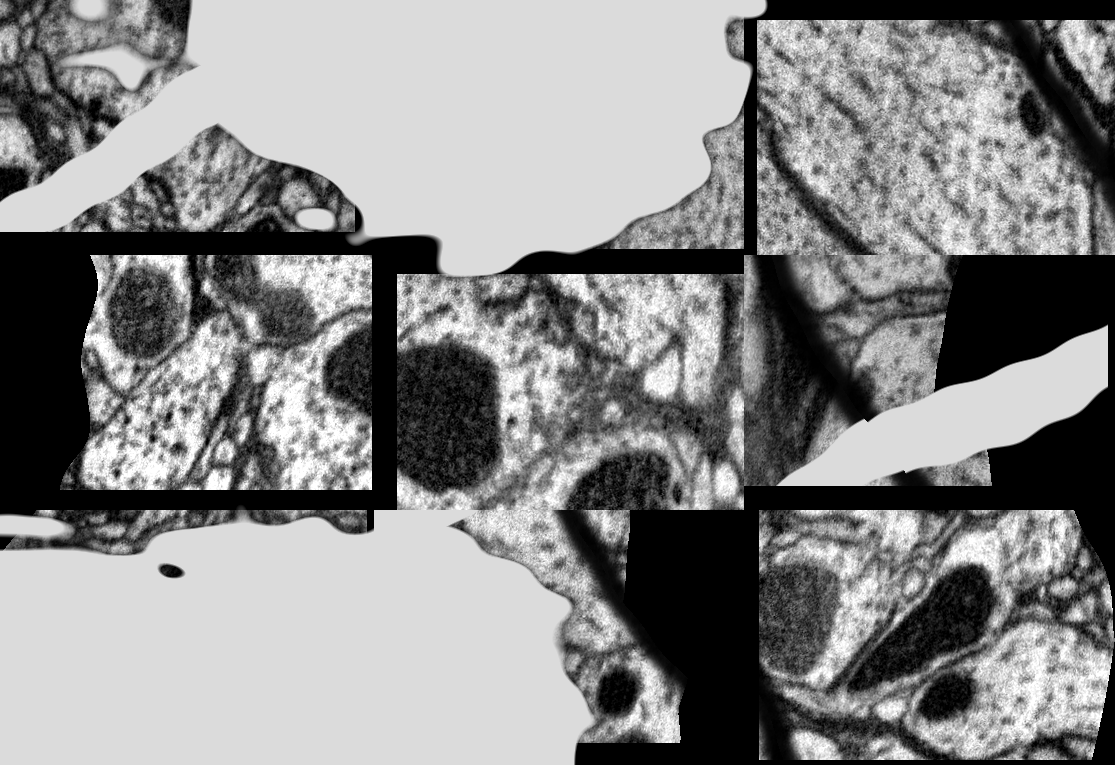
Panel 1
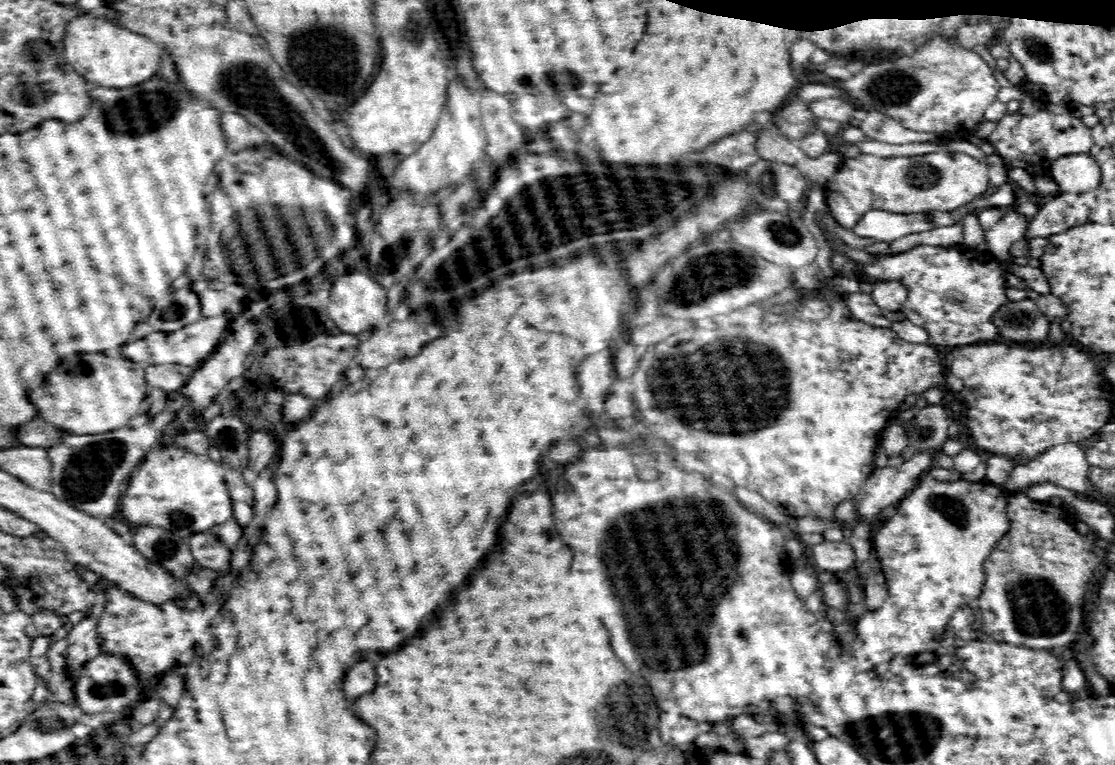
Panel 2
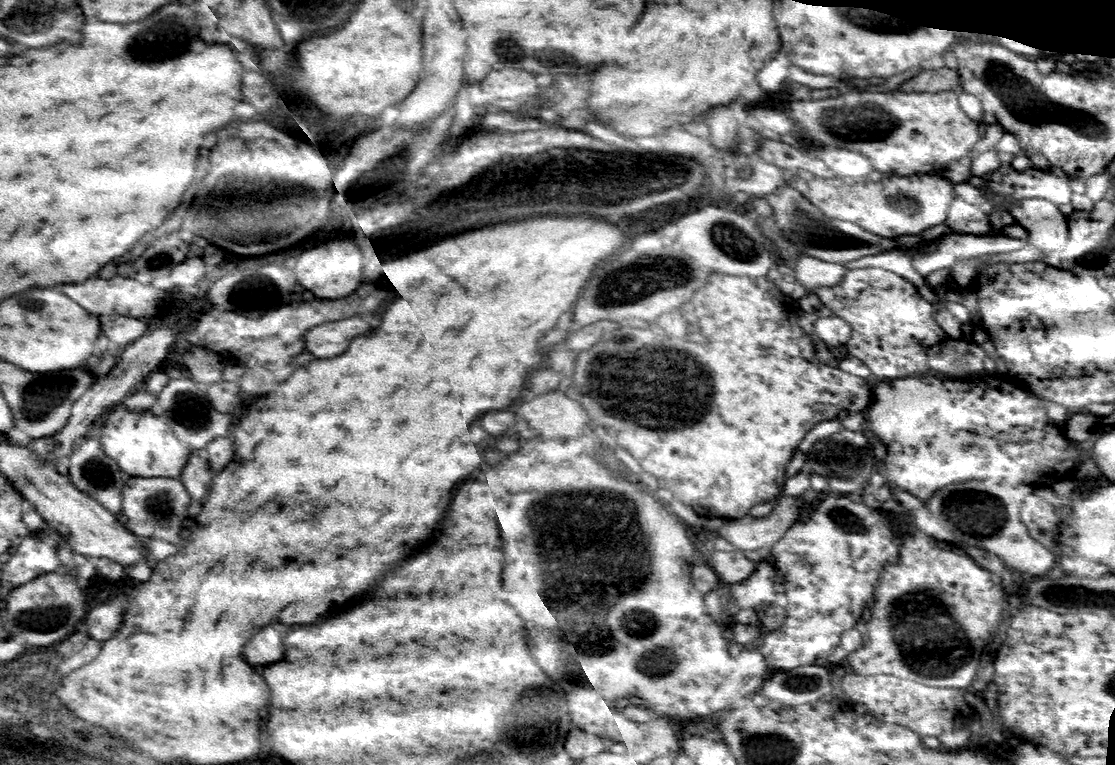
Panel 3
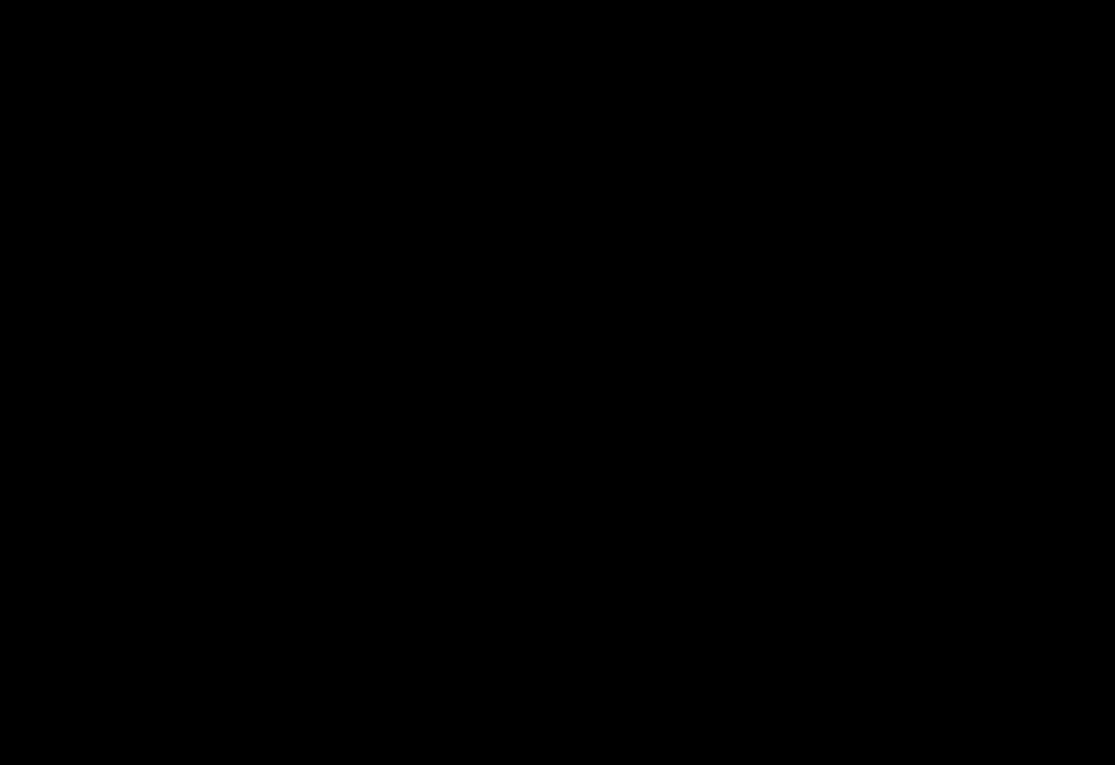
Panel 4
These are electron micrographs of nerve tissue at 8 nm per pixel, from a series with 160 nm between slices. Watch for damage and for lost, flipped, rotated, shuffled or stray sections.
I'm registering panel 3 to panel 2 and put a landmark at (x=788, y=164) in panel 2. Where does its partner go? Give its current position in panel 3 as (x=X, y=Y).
(x=753, y=174)

